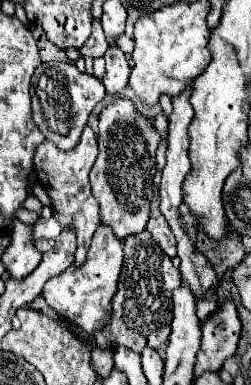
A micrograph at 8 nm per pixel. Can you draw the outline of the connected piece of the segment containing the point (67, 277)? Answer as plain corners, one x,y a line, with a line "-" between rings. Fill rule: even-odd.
101,224
93,236
85,264
81,268
71,266
63,274
49,280
43,288
43,298
59,316
67,318
87,334
95,334
109,324
109,310
103,304
111,304
113,294
117,292
121,262
123,262
121,240
113,234
113,230
109,230
109,226

